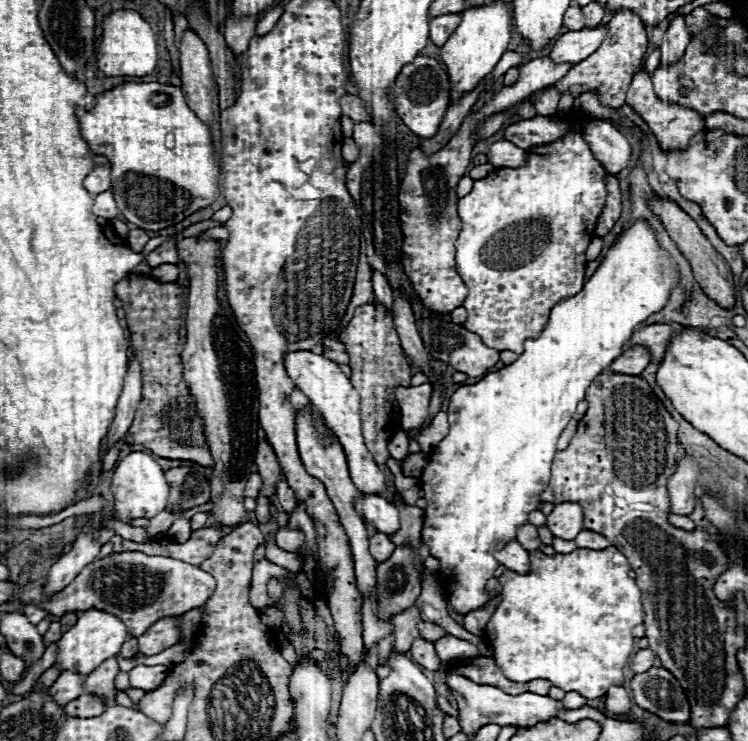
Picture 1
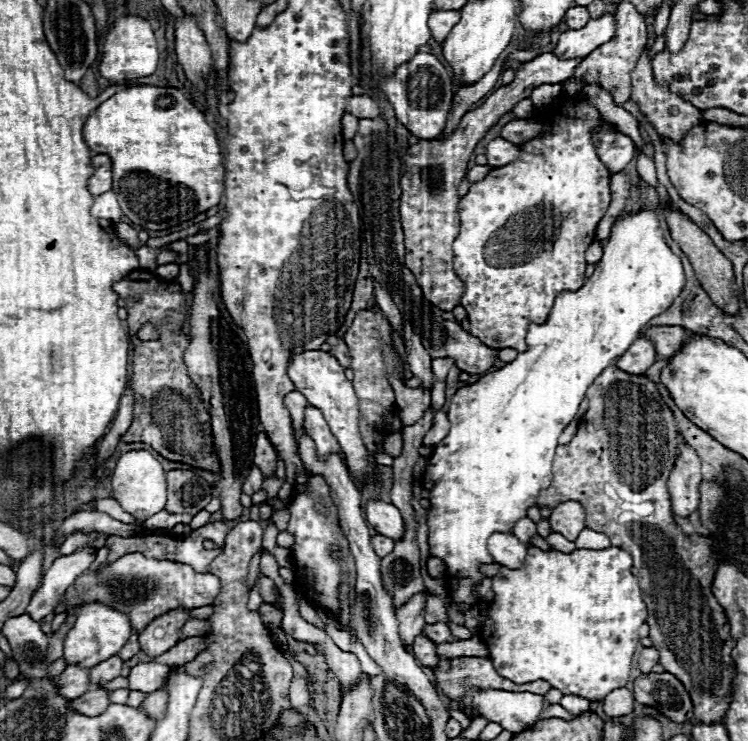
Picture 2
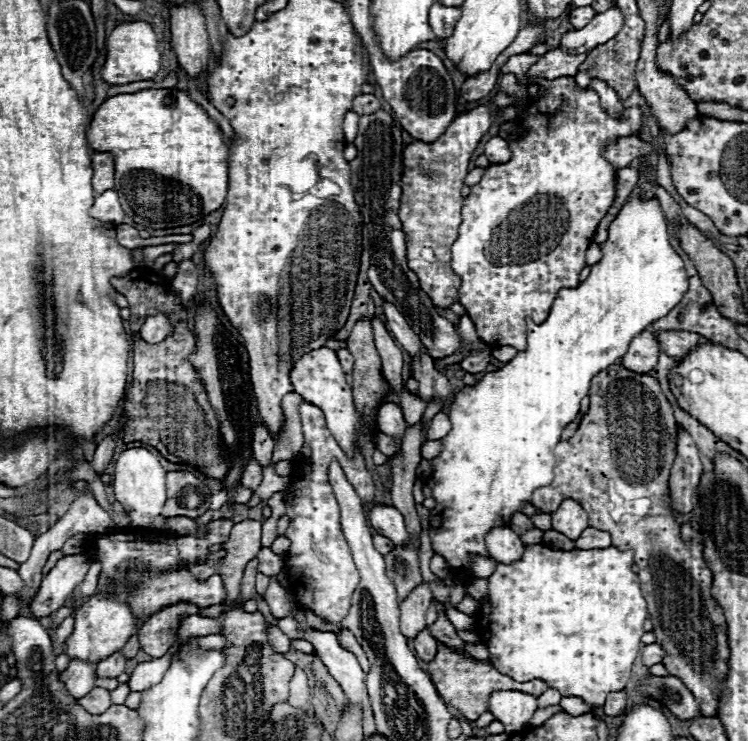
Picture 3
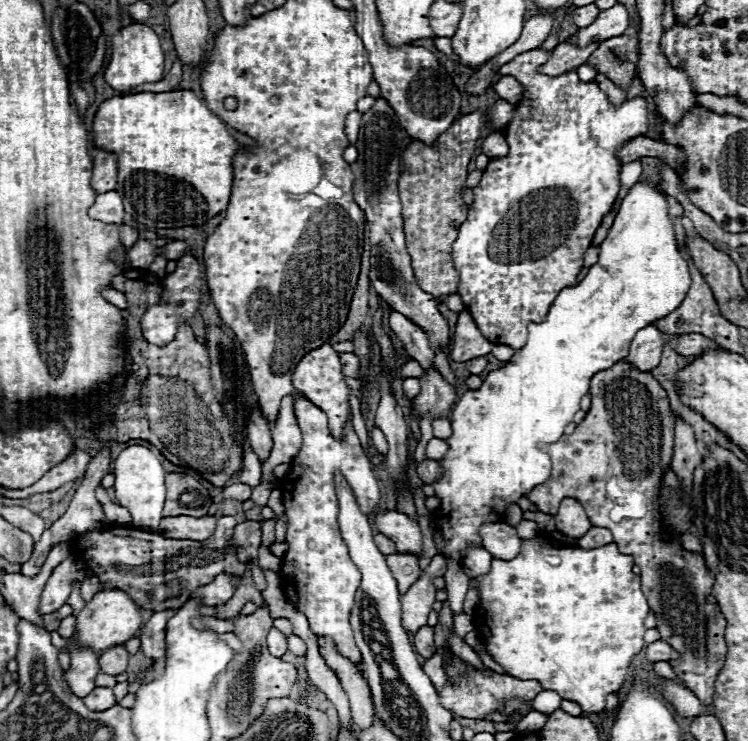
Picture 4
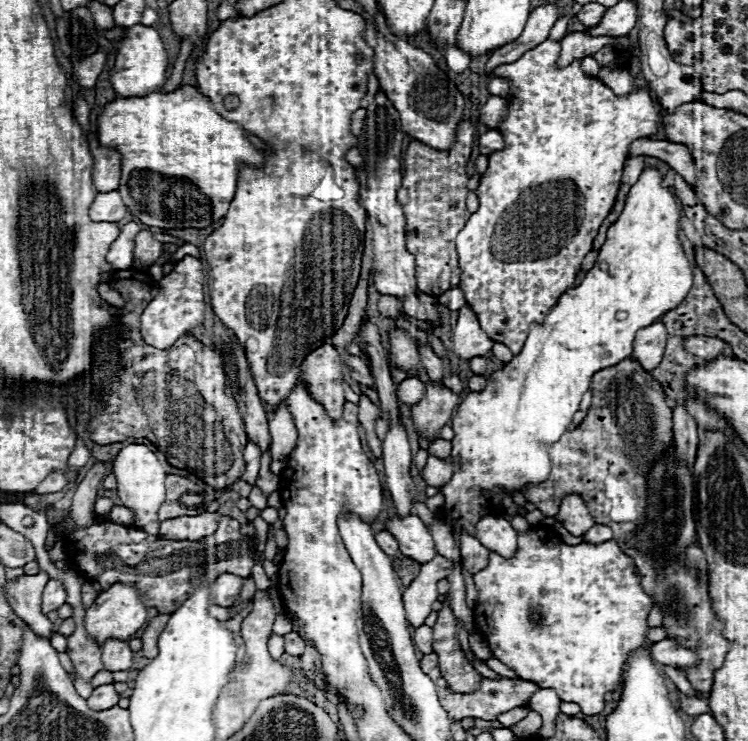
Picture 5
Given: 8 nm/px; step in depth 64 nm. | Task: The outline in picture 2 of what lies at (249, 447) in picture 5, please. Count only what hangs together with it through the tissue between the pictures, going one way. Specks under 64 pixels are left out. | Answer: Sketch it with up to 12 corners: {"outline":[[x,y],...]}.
{"outline":[[258,466],[250,468],[242,490],[252,496],[260,490],[262,476]]}

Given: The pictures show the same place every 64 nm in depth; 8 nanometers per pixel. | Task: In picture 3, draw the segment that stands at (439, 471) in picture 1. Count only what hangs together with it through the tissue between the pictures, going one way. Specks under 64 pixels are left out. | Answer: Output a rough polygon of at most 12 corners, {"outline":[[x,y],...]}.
{"outline":[[658,198],[528,348],[466,386],[428,480],[434,552],[484,536],[552,482],[592,376],[688,290]]}

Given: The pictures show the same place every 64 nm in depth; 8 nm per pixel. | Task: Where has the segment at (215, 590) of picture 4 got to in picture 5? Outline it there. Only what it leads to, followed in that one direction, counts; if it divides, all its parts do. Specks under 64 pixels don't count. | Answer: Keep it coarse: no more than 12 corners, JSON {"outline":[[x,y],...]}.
{"outline":[[234,574],[218,576],[212,600],[232,606],[240,596],[244,578]]}

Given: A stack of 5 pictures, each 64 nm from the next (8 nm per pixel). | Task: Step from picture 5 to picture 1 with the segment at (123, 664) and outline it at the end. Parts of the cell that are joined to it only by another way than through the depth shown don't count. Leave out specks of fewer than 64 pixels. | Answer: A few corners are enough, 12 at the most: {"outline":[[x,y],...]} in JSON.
{"outline":[[108,658],[86,676],[84,688],[112,702],[118,660]]}

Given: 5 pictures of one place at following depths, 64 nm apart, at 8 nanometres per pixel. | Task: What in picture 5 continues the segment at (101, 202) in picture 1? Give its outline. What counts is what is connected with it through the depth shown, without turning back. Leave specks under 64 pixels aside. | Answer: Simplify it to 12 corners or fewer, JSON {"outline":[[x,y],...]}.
{"outline":[[116,190],[98,192],[94,222],[118,222],[126,206]]}

